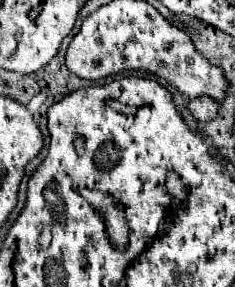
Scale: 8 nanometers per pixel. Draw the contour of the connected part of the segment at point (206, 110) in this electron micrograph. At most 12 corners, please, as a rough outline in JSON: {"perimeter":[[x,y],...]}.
{"perimeter":[[191,99],[189,109],[199,121],[211,121],[219,105]]}

